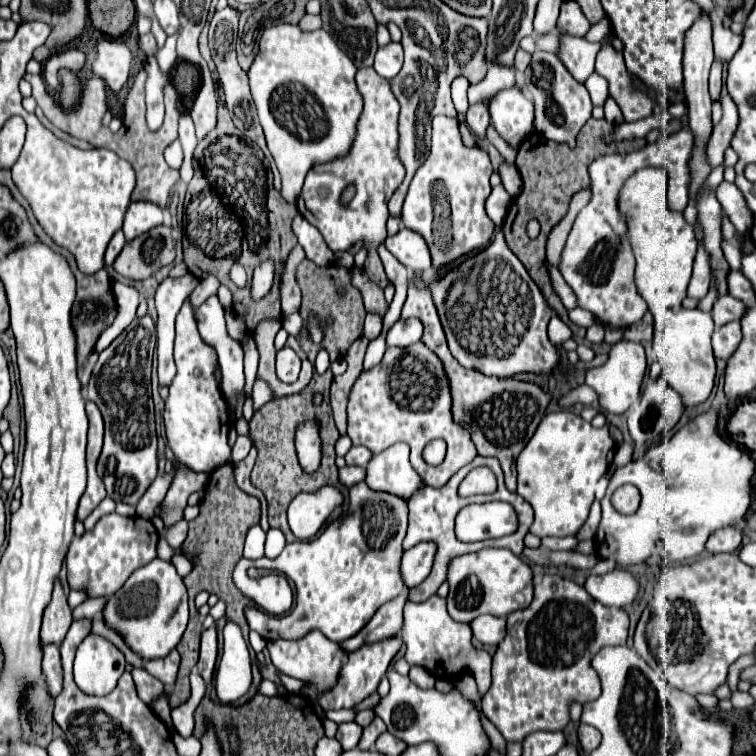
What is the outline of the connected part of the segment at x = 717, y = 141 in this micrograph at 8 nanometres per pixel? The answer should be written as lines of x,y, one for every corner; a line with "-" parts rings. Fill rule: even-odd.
730,94
720,99
722,106
722,120
714,126
712,130
712,138
708,142
708,162
710,166
718,166
724,162
724,150
727,150
730,146
730,140
736,132
736,126
738,126
738,110
736,110
736,104
732,100

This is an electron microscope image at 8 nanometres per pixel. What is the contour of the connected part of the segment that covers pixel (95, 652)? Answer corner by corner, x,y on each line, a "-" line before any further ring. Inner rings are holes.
90,632
76,650
74,680
82,692
106,696
116,688
124,666
124,654
110,640

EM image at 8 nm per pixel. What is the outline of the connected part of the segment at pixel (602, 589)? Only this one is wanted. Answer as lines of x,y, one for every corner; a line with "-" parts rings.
614,568
612,572
606,572
602,576
590,574
584,582
584,588
598,602
614,608
626,608
638,598
642,590
638,578
624,568

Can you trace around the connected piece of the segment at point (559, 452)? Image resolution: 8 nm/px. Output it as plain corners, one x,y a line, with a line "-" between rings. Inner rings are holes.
552,412
546,414
536,428
532,440
526,444
522,454
516,460
518,470
518,494
532,504
534,508
534,524
530,532
544,538
544,536
576,536
590,514
590,506
594,502
596,484
602,474
610,468
614,458
614,440
610,438
608,424
604,428
594,428
590,422
584,422
580,416
572,412

